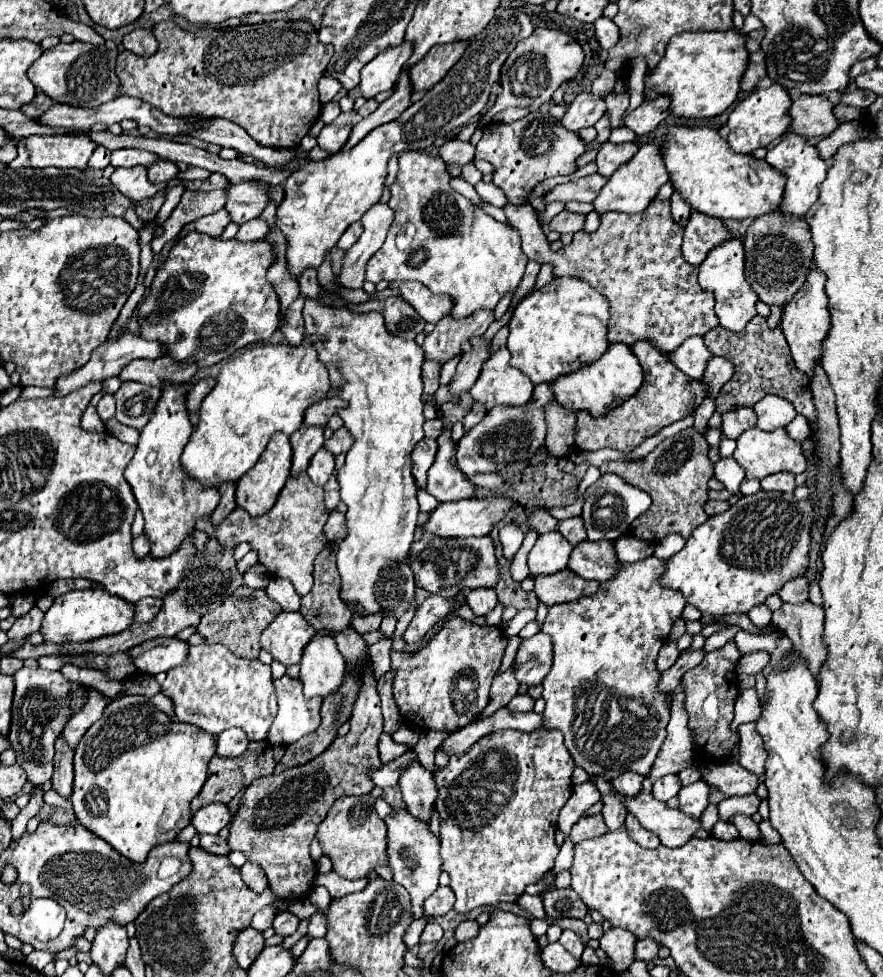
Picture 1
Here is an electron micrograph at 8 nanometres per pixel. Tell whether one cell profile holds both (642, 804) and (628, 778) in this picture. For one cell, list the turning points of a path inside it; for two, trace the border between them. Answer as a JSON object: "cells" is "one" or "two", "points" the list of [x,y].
{"cells":"two","points":[[611,781],[612,786],[618,792],[621,792],[623,795],[626,796],[635,796],[641,792],[643,781],[645,780],[645,778]]}

